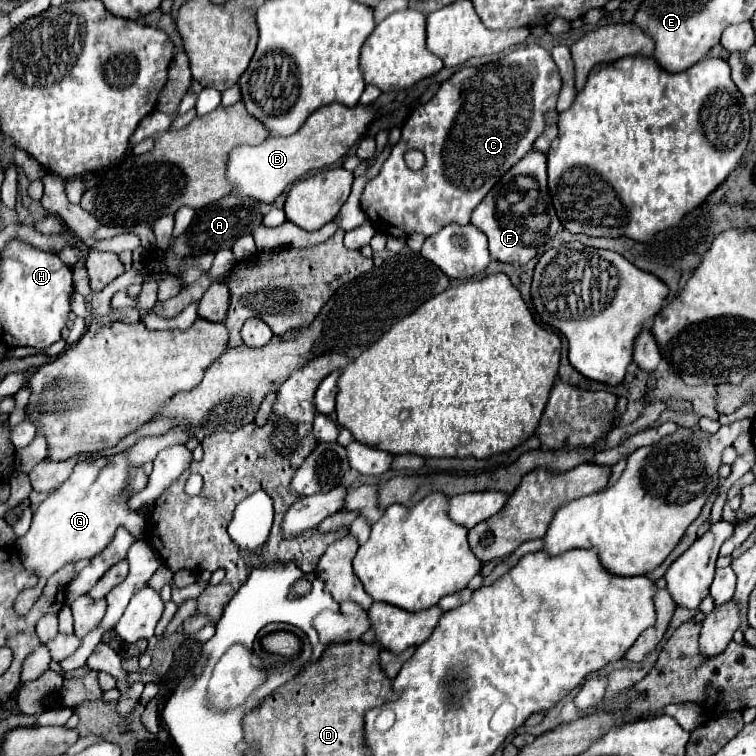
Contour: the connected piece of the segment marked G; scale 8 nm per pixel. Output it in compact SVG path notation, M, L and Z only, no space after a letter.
M123 454L77 462L71 476L39 504L33 514L29 532L21 536L15 546L19 550L23 566L35 574L43 586L47 578L65 564L75 564L79 560L97 556L111 542L119 526L125 526L135 538L145 536L143 516L129 512L127 500L121 498L121 492L127 486L129 470L131 466Z

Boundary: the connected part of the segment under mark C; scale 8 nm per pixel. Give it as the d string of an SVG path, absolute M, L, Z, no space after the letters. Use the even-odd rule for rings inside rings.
M527 44L497 62L483 66L467 66L455 72L441 84L439 92L427 102L415 108L415 136L403 134L399 144L385 160L379 174L367 182L361 194L361 208L369 216L371 224L389 236L407 238L415 232L433 236L447 224L469 224L473 208L487 196L487 192L499 182L499 178L513 168L525 154L531 152L533 142L545 130L543 114L555 108L561 90L561 74L551 58L551 52L539 44ZM409 148L417 148L425 154L427 162L421 170L407 168L403 154Z

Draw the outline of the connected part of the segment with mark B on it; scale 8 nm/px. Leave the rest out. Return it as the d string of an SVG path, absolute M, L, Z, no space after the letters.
M329 104L313 112L307 122L291 136L267 138L257 146L233 148L225 168L225 176L233 186L231 194L263 204L273 204L289 184L299 180L309 170L331 166L341 156L347 155L347 150L360 139L371 118L373 110L367 106L357 104L355 108L347 108L343 104Z

